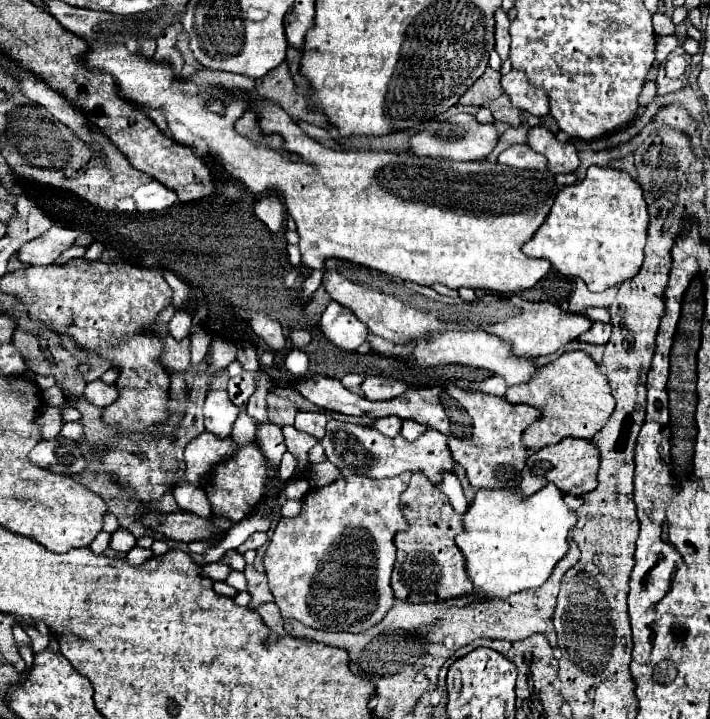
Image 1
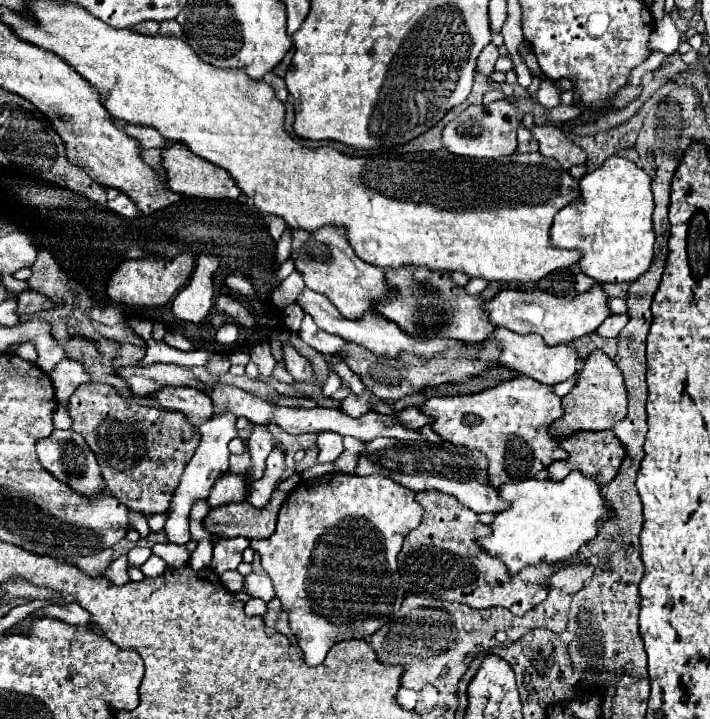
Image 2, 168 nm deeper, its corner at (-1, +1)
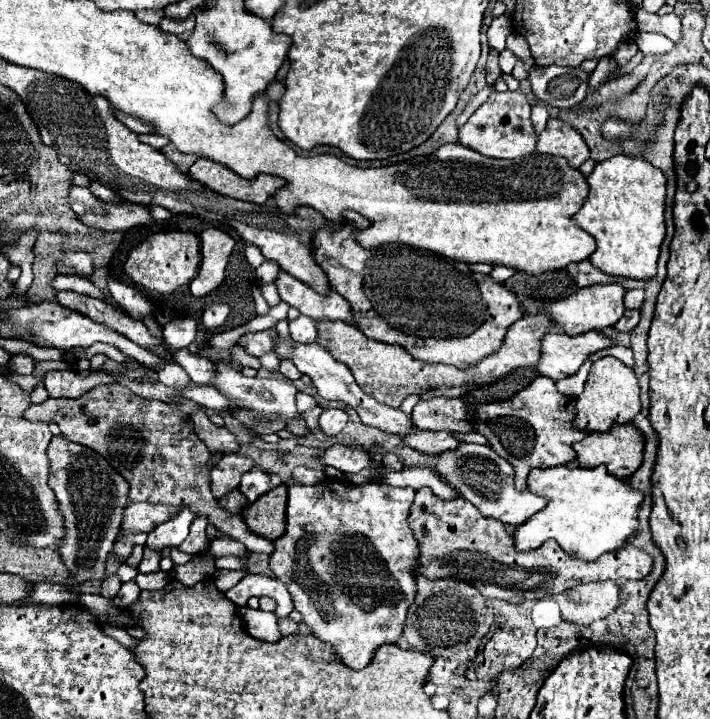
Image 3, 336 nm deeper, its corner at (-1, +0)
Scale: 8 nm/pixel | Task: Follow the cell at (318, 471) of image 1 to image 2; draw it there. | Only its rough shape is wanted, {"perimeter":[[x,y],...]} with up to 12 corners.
{"perimeter":[[302,478],[280,482],[264,508],[250,502],[210,510],[208,532],[220,538],[268,538],[282,502]]}

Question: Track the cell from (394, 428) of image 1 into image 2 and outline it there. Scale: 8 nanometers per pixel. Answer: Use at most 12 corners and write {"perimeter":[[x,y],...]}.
{"perimeter":[[418,406],[398,414],[398,420],[412,430],[432,424],[432,418]]}

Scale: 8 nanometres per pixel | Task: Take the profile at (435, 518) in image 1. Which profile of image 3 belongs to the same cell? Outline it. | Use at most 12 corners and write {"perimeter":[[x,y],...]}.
{"perimeter":[[416,491],[414,577],[460,577],[514,605],[586,581],[642,579],[632,545],[592,563],[552,541],[512,551],[464,497]]}

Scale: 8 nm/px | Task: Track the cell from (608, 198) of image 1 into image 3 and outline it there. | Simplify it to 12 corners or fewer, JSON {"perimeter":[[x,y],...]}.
{"perimeter":[[642,157],[596,163],[572,221],[608,275],[654,277],[664,173]]}

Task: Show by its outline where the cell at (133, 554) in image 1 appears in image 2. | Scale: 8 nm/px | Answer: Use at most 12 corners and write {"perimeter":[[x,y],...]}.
{"perimeter":[[152,554],[140,570],[144,576],[162,576],[166,562]]}

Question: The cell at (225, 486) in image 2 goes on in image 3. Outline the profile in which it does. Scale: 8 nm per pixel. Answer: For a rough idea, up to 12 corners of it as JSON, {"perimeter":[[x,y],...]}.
{"perimeter":[[198,515],[188,539],[180,545],[184,553],[196,555],[208,549],[208,517]]}

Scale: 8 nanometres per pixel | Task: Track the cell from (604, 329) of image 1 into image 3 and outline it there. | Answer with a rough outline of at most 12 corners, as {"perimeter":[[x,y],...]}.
{"perimeter":[[624,311],[614,325],[616,331],[630,333],[638,321],[640,311]]}

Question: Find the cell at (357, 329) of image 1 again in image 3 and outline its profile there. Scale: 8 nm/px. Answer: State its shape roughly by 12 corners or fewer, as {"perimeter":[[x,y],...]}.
{"perimeter":[[300,315],[290,321],[296,343],[316,343],[318,329],[312,319]]}

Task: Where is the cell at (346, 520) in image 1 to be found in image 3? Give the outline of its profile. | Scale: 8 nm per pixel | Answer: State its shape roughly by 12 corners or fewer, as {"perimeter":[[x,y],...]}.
{"perimeter":[[288,481],[270,571],[362,669],[416,595],[416,491]]}

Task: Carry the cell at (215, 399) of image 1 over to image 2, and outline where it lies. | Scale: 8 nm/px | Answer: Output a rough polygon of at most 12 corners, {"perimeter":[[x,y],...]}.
{"perimeter":[[216,414],[200,426],[200,446],[170,502],[164,534],[190,540],[188,514],[228,472],[236,416]]}

